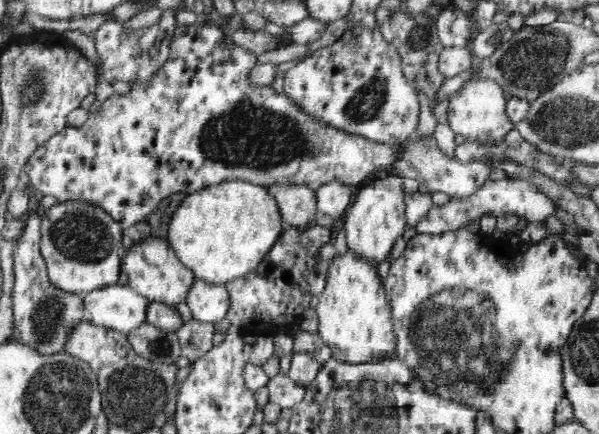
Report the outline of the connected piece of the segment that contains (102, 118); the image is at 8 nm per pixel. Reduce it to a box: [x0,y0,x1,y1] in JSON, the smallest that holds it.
[23,24,401,230]

